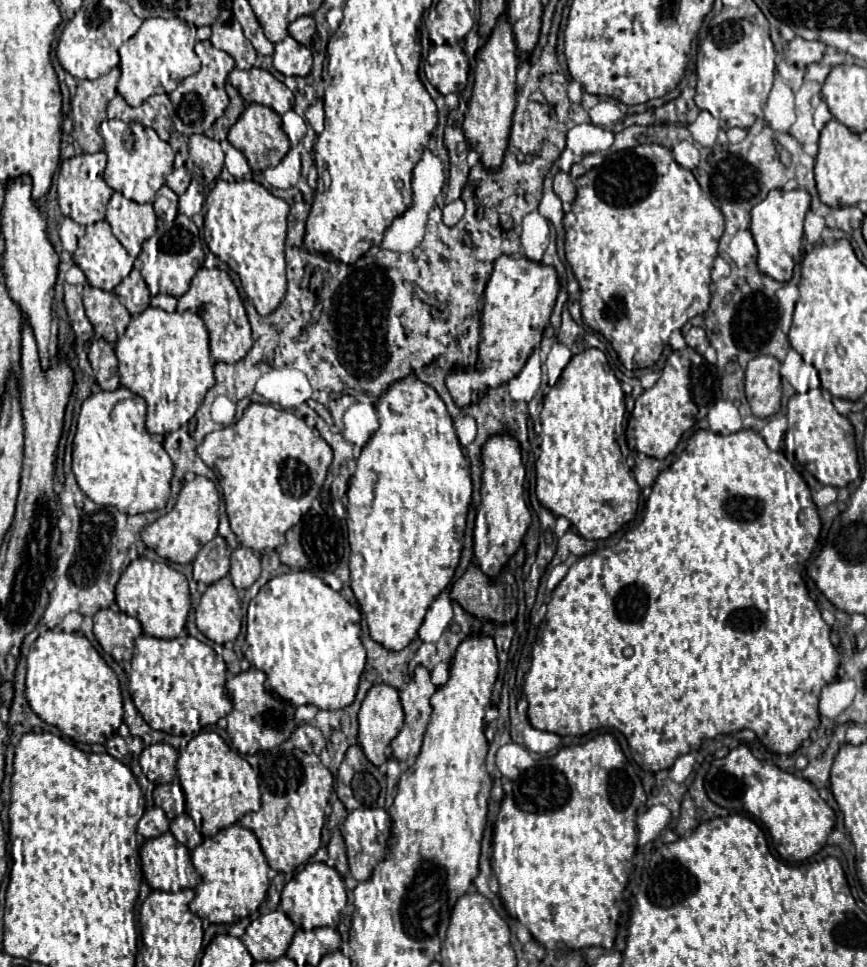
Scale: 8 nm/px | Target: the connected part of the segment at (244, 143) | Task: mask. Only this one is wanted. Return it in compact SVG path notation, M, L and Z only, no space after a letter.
M249 104L245 108L243 116L239 116L239 120L231 126L227 140L245 154L253 172L263 172L265 168L277 166L291 148L287 134L281 130L281 116L275 110L261 104Z

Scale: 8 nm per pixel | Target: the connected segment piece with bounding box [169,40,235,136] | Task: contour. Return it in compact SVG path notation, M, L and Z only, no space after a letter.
M203 40L203 42L197 42L195 44L195 54L203 60L203 66L197 74L185 78L171 94L171 104L173 104L173 110L175 110L175 118L173 118L173 124L177 128L177 132L185 134L185 136L191 136L191 134L203 134L207 128L211 128L211 124L225 112L227 104L229 104L229 98L225 94L225 80L229 70L235 66L235 62L227 52L223 50L217 50L211 46L209 40Z

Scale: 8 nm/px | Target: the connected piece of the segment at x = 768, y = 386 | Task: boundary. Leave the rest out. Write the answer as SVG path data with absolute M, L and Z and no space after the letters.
M775 356L753 358L744 376L744 394L757 418L769 418L781 408L781 376Z

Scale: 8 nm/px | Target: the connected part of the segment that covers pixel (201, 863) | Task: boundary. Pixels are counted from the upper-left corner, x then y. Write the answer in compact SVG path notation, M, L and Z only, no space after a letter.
M239 824L219 830L215 836L205 838L199 848L191 852L192 863L201 874L201 884L195 890L191 912L199 918L207 918L213 924L233 924L245 916L251 916L267 898L269 864L263 856L257 836Z

